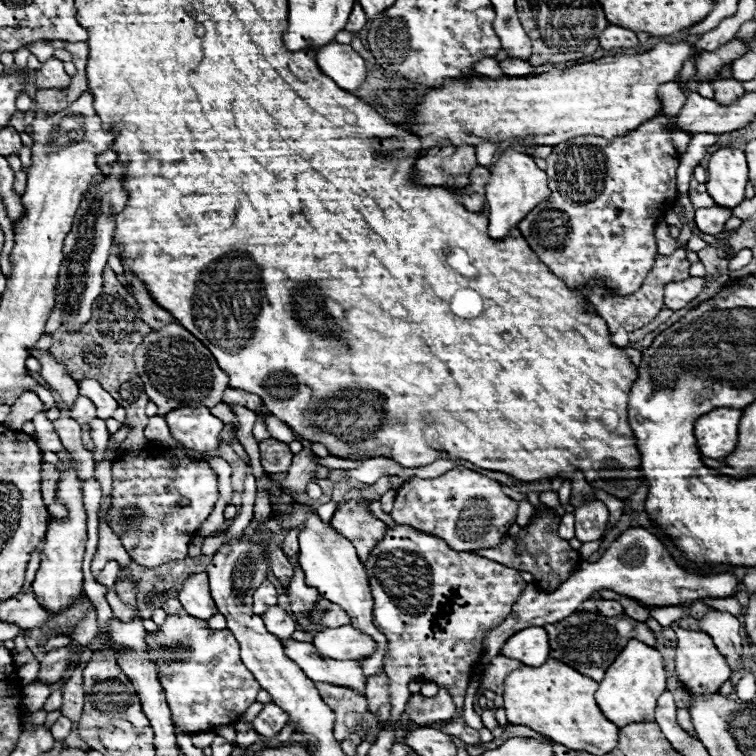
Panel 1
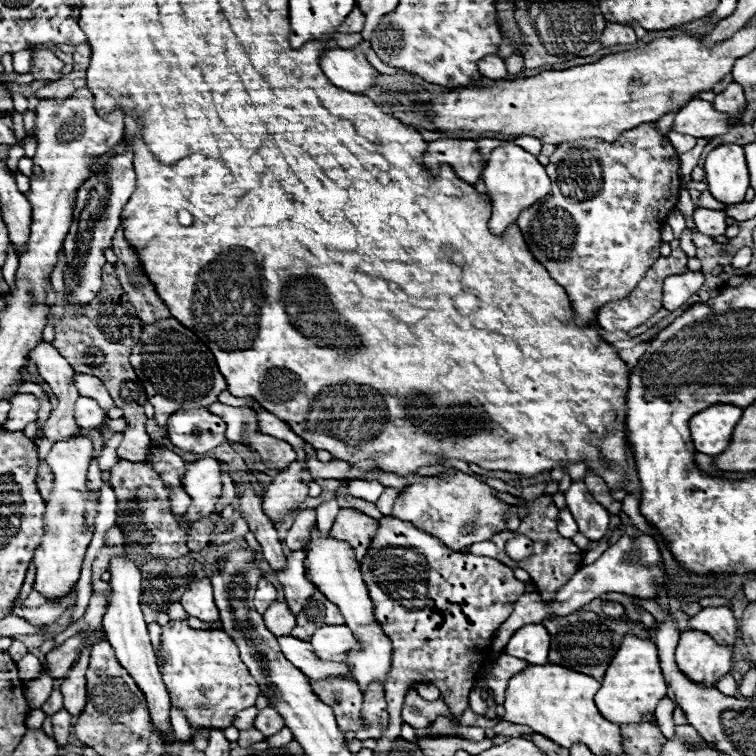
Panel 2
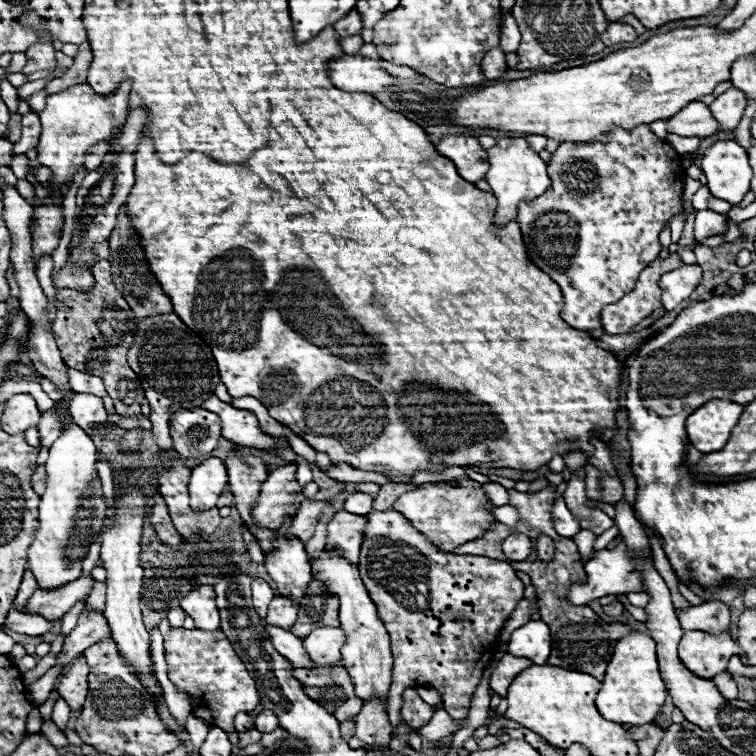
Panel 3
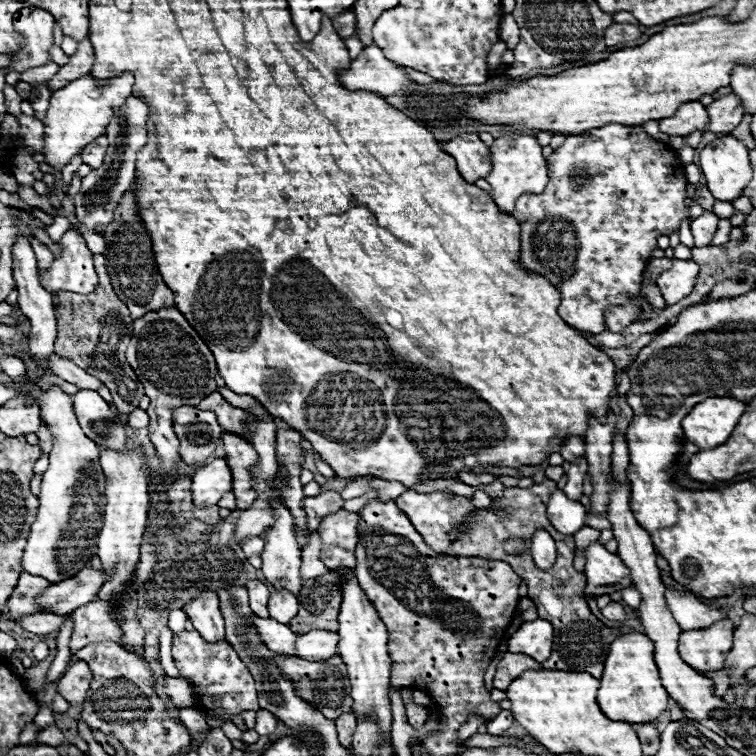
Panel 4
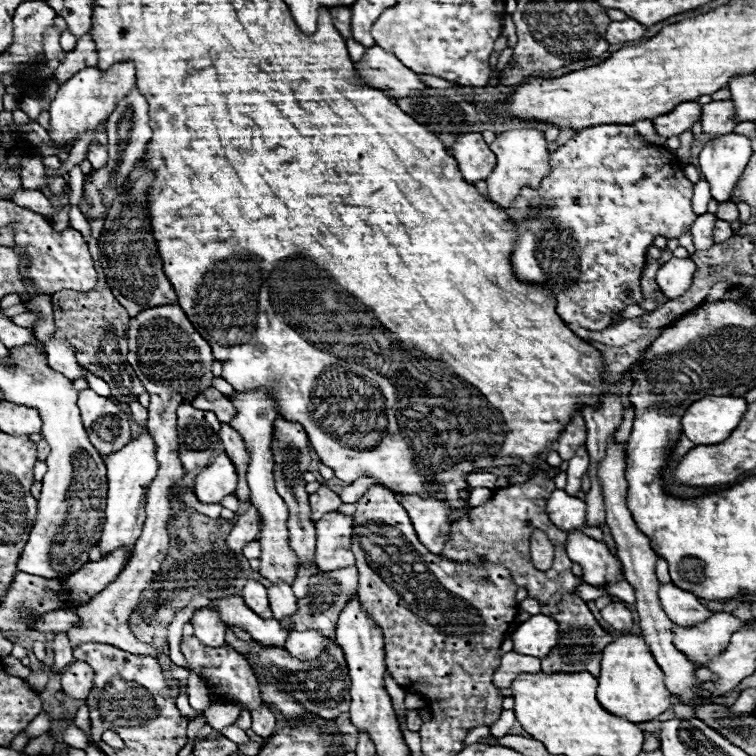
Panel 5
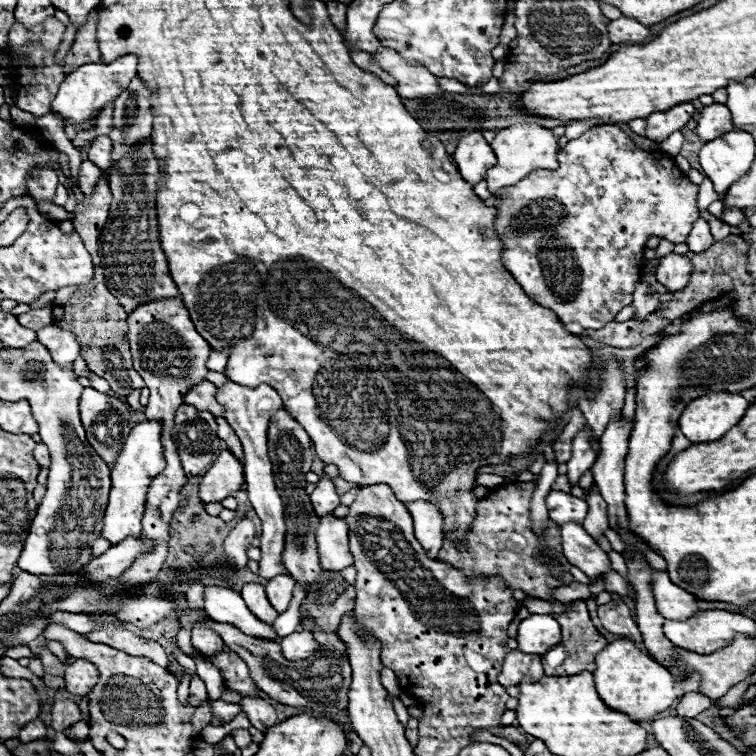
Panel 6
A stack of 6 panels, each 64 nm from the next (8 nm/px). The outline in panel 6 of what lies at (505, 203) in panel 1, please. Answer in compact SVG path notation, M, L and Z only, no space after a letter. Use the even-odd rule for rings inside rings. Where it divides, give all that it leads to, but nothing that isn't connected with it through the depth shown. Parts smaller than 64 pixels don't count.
M522 124L522 126L510 126L510 128L504 128L504 130L498 130L494 142L490 144L492 150L498 156L498 164L494 168L490 168L488 174L486 174L488 190L496 198L500 198L504 188L516 186L530 172L556 170L556 166L558 166L558 162L556 162L556 152L558 152L556 142L558 140L552 136L552 130L546 130L546 128L536 126L536 124Z

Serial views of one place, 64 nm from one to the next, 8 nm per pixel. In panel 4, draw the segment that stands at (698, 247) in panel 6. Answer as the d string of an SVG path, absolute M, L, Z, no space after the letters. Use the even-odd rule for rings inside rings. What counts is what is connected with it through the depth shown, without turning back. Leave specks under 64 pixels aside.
M704 210L702 216L698 216L690 228L692 228L692 234L694 234L694 242L696 246L708 246L716 228L718 228L718 222L720 218L716 214L712 214L710 210Z

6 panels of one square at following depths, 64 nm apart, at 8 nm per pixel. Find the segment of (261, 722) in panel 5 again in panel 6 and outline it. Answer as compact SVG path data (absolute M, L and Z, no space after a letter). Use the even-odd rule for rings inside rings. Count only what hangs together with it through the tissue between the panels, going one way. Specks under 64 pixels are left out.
M242 698L240 700L242 712L248 714L252 726L260 732L268 732L270 726L276 724L276 710L262 698Z

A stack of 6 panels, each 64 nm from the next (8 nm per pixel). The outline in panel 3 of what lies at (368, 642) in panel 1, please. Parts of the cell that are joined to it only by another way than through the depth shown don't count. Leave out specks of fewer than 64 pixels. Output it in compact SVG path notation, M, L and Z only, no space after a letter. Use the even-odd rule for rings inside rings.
M320 626L310 632L308 638L304 638L304 646L310 654L310 658L316 664L332 664L340 662L340 650L346 642L346 634L342 628L334 626Z

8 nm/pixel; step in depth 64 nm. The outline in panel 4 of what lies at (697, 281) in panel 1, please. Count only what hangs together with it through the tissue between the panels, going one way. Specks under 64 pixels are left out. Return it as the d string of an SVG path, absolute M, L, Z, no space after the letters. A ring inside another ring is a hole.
M674 260L672 268L658 276L656 284L658 284L668 306L680 302L680 298L686 298L692 292L692 286L696 284L698 272L700 272L700 266L696 266L696 262Z

